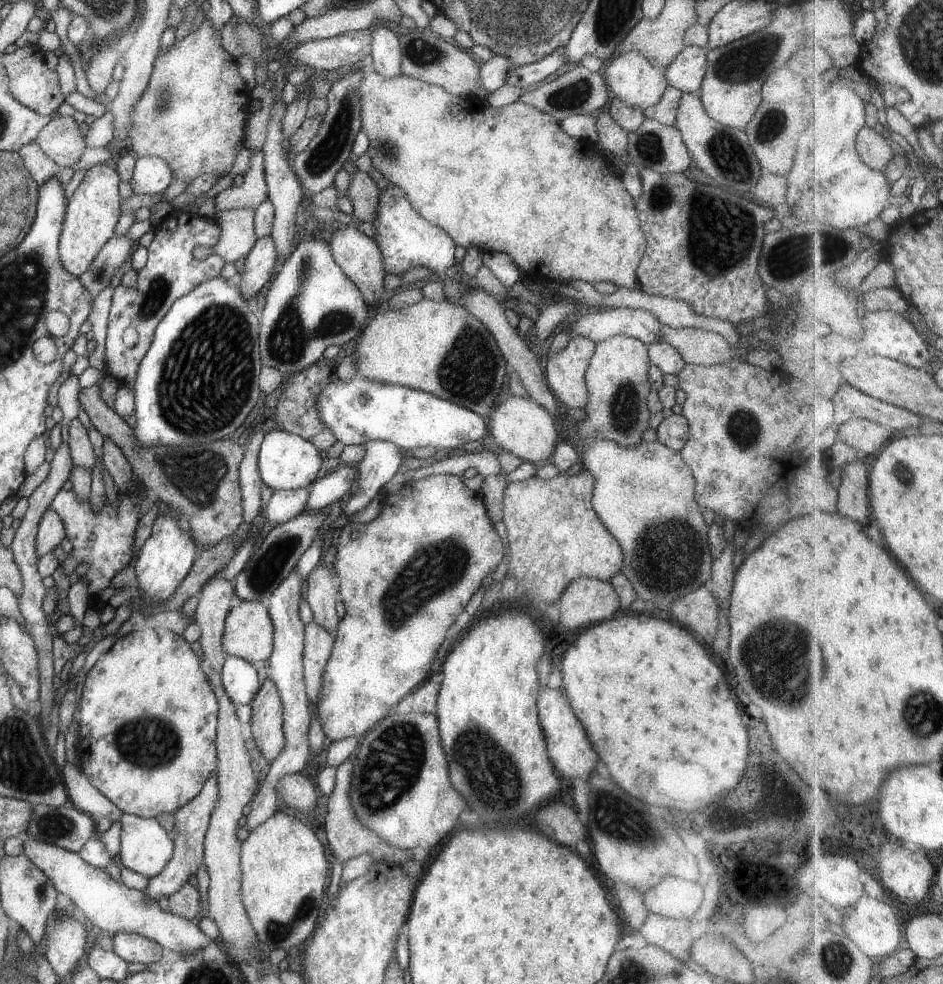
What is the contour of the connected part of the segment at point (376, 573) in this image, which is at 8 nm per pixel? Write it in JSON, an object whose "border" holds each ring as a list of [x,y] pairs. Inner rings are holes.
{"border":[[[447,474],[425,476],[415,482],[404,484],[401,490],[389,495],[387,500],[383,502],[383,508],[381,508],[377,518],[373,518],[367,524],[347,521],[341,530],[341,534],[339,534],[339,538],[337,538],[336,549],[333,574],[339,578],[337,598],[344,605],[345,616],[341,618],[336,630],[333,632],[334,640],[330,656],[323,670],[323,682],[321,682],[323,686],[317,694],[317,702],[314,705],[317,708],[317,720],[325,737],[329,738],[330,741],[362,736],[374,727],[379,720],[387,716],[387,712],[393,710],[399,700],[402,700],[405,695],[411,694],[422,681],[429,678],[431,675],[431,662],[433,662],[433,658],[435,658],[449,626],[452,626],[457,616],[461,614],[463,608],[469,602],[469,598],[477,592],[479,582],[487,574],[496,570],[504,554],[501,538],[497,535],[494,525],[486,515],[481,495],[478,492],[468,490],[459,476]]]}

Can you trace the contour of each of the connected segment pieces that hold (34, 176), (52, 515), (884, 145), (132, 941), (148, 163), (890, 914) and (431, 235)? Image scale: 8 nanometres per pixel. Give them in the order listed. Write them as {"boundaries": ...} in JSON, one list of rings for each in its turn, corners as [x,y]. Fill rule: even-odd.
{"boundaries":[[[[33,141],[21,146],[18,154],[23,160],[23,165],[27,168],[31,179],[38,186],[41,186],[41,184],[43,184],[45,180],[49,180],[49,178],[55,178],[60,171],[59,166],[49,160],[49,158],[43,154],[41,148]]],[[[51,506],[43,512],[41,520],[37,522],[37,533],[35,534],[35,555],[43,556],[47,552],[59,551],[59,542],[64,538],[64,530],[59,516]]],[[[861,128],[856,139],[861,162],[877,172],[884,172],[896,156],[896,151],[891,149],[890,143],[872,128]]],[[[117,932],[112,935],[112,938],[112,952],[127,964],[139,963],[145,966],[158,963],[162,959],[163,948],[157,942],[147,940],[139,934]]],[[[157,156],[136,157],[134,170],[129,180],[133,195],[159,194],[173,182],[173,174],[169,164]]],[[[865,895],[855,906],[849,906],[842,912],[835,914],[837,919],[843,921],[844,935],[857,944],[861,951],[871,959],[877,961],[881,958],[895,954],[904,945],[903,932],[899,926],[899,920],[889,906],[889,902],[871,898]]],[[[389,183],[385,190],[379,190],[375,218],[371,220],[371,225],[375,230],[373,242],[379,248],[384,274],[398,276],[412,267],[427,268],[427,270],[434,272],[435,276],[456,270],[455,242],[445,234],[445,230],[425,222],[409,206],[409,203],[404,199],[403,192],[394,185]]]]}

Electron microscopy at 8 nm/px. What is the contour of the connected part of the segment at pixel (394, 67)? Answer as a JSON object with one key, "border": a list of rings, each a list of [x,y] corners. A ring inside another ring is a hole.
{"border":[[[375,28],[371,32],[371,53],[367,59],[369,68],[376,74],[385,77],[400,76],[399,62],[401,54],[399,40],[387,28]]]}

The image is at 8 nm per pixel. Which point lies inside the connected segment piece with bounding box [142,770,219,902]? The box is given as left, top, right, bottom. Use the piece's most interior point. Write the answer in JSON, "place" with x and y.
{"place":[191,821]}

